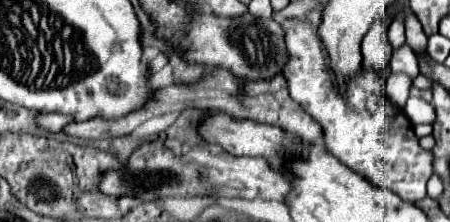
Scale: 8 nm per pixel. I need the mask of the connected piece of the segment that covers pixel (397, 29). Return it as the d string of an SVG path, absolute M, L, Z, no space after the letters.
M395 19L389 29L387 29L387 39L391 43L393 49L399 49L405 45L405 29L403 29L403 21L401 19Z

